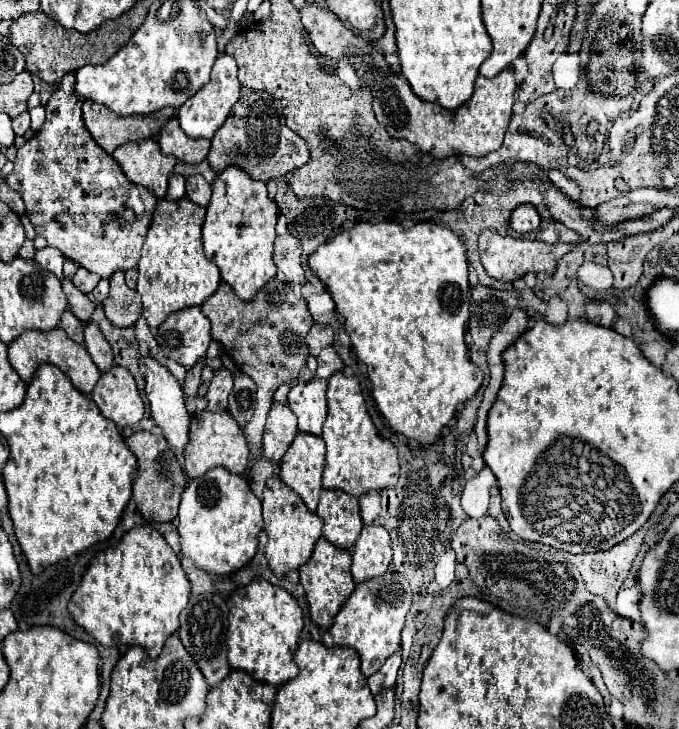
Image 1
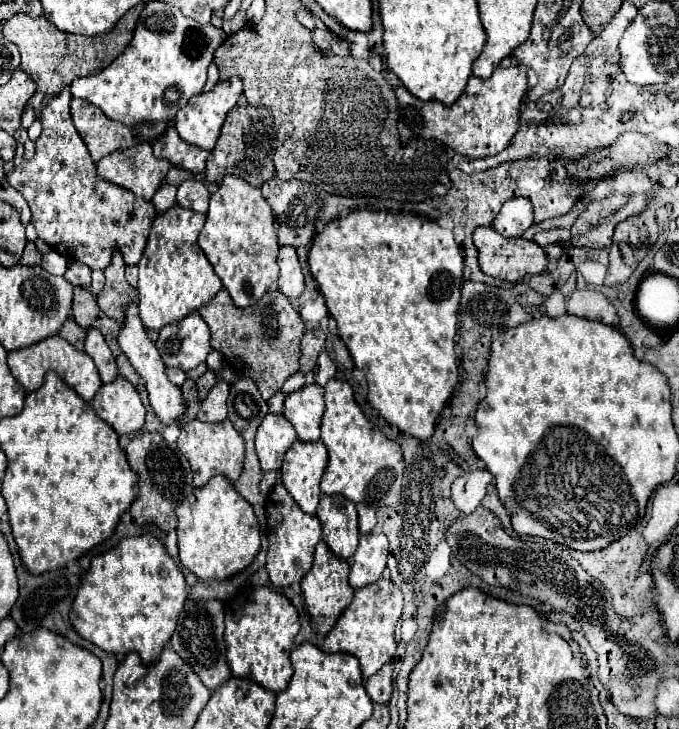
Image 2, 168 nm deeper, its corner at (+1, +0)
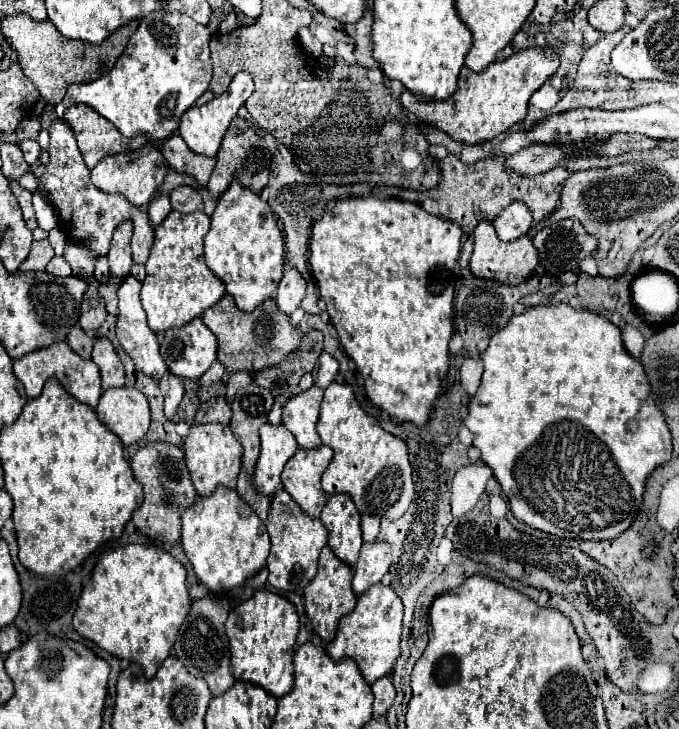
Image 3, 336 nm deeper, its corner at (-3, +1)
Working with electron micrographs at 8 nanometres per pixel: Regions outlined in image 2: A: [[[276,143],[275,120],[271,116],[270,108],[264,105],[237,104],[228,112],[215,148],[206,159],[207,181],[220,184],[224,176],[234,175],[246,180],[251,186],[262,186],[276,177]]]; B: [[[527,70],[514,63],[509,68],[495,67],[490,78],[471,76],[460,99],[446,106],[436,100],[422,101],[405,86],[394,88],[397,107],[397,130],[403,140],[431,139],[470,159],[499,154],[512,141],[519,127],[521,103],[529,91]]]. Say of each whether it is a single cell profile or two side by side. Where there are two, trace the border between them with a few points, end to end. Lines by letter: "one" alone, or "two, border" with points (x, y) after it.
A: one
B: one

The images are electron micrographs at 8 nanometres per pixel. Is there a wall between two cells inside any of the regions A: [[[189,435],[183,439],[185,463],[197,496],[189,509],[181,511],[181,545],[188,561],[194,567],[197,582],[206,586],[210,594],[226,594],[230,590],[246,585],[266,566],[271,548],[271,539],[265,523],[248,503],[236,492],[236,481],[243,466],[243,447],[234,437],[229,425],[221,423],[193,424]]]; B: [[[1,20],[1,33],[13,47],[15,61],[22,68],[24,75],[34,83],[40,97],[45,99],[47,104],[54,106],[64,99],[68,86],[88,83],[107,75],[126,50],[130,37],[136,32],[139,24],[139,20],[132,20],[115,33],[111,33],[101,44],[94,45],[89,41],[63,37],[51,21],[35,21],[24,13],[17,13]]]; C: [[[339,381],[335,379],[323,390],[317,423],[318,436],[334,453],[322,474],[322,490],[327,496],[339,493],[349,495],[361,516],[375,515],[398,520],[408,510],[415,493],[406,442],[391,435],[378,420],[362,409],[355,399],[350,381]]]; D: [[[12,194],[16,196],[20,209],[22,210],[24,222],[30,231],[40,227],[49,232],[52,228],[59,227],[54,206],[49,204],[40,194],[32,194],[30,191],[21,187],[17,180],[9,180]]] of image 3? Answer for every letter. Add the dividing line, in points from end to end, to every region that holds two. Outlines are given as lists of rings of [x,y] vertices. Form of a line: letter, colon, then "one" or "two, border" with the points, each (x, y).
A: two, border (235, 490), (219, 485), (209, 495), (197, 496)
B: one
C: one
D: two, border (33, 194), (32, 208), (38, 226)

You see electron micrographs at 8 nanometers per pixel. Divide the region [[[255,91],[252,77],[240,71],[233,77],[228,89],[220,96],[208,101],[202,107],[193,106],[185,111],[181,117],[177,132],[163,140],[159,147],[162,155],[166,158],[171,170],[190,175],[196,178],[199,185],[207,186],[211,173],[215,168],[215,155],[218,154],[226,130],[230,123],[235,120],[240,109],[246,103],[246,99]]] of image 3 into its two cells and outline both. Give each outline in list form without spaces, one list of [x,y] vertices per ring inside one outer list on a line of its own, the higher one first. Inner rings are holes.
[[[240,71],[233,77],[228,89],[222,95],[215,96],[214,99],[202,105],[202,107],[193,106],[185,111],[181,117],[177,132],[183,141],[185,141],[188,149],[194,151],[194,153],[198,153],[198,155],[215,158],[226,130],[238,115],[238,109],[245,105],[246,99],[254,91],[255,84],[252,77],[248,73],[245,73],[245,71]]]
[[[178,132],[172,134],[159,145],[171,170],[196,178],[199,185],[207,186],[215,168],[215,158],[198,155],[188,149]]]

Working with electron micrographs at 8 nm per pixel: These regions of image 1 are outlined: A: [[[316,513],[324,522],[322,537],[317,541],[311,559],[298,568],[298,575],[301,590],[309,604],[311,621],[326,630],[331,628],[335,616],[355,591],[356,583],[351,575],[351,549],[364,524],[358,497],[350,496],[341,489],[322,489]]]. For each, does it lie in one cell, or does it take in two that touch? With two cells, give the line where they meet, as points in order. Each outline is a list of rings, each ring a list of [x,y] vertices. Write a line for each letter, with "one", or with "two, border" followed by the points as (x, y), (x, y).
A: two, border (322, 537), (324, 536), (335, 546), (350, 551)

